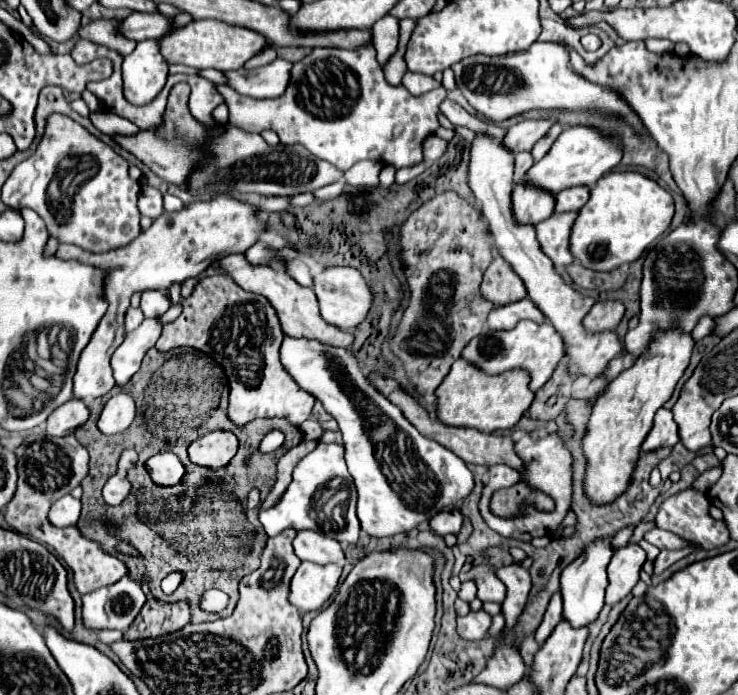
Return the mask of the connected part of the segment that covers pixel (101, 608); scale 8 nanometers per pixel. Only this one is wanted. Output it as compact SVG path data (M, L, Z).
M125 576L119 584L83 596L83 624L89 630L111 628L125 632L145 602L147 598L141 586L131 576Z

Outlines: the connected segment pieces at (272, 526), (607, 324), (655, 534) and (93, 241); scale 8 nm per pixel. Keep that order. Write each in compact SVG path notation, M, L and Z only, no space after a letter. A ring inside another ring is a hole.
M317 444L313 452L309 452L303 460L299 460L299 464L293 470L293 480L279 498L279 502L269 510L259 512L259 520L267 536L275 536L285 528L295 528L295 530L313 530L333 540L349 542L349 544L355 544L359 540L361 526L355 514L357 492L353 478L347 470L343 452L345 448L341 444ZM335 478L337 478L337 486L329 486L329 482Z
M597 302L583 318L583 328L587 334L599 334L605 330L615 330L625 308L621 302Z
M653 528L651 532L645 534L645 540L657 548L665 548L665 550L681 550L681 548L687 548L691 546L691 542L667 532L667 530L661 530L661 528Z
M49 114L45 132L37 144L37 150L31 158L23 160L15 166L11 176L1 188L1 200L5 206L27 206L33 208L45 222L49 236L59 242L75 244L83 250L91 252L107 252L115 250L123 244L129 244L141 234L141 214L137 208L137 198L141 186L137 180L129 178L129 164L123 156L119 156L111 146L93 136L87 128L65 114Z

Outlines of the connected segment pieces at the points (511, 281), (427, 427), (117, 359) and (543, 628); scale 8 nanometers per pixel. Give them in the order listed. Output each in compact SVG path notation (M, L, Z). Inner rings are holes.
M495 256L483 276L481 296L493 302L493 306L505 306L523 300L527 296L527 288L511 264L507 264L501 256Z
M371 374L369 378L375 382L375 386L379 386L379 390L383 390L383 394L387 394L387 398L391 398L391 402L399 404L399 408L403 410L403 414L407 416L407 420L409 420L423 436L427 436L427 438L439 442L441 446L445 446L445 448L449 448L449 450L453 450L453 452L455 452L459 458L463 458L467 464L483 464L483 466L487 466L487 464L489 464L489 466L493 466L493 464L507 464L507 466L515 468L517 472L523 472L523 470L525 470L523 460L521 460L519 454L515 452L515 442L513 442L511 436L483 434L483 432L473 430L473 428L451 428L451 426L447 428L447 426L441 424L441 422L433 422L433 420L427 416L427 412L425 412L411 396L407 396L405 392L399 390L399 384L397 384L395 380L391 380L391 378L381 378L381 376L377 376L377 374Z
M151 318L151 320L143 320L143 324L137 330L125 334L123 344L111 356L113 378L119 384L127 382L139 370L147 350L155 348L155 342L159 340L163 326L165 324L159 318Z
M555 592L551 596L551 602L547 606L547 612L543 616L543 622L539 624L539 628L535 630L535 640L539 644L543 644L543 640L547 640L547 636L551 634L551 630L561 622L561 610L563 610L563 600L561 600L561 594Z

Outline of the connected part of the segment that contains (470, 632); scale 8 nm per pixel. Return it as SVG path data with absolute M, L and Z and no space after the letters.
M483 608L477 612L469 612L467 616L457 618L457 634L463 640L481 640L487 636L491 620L491 614L487 614Z

